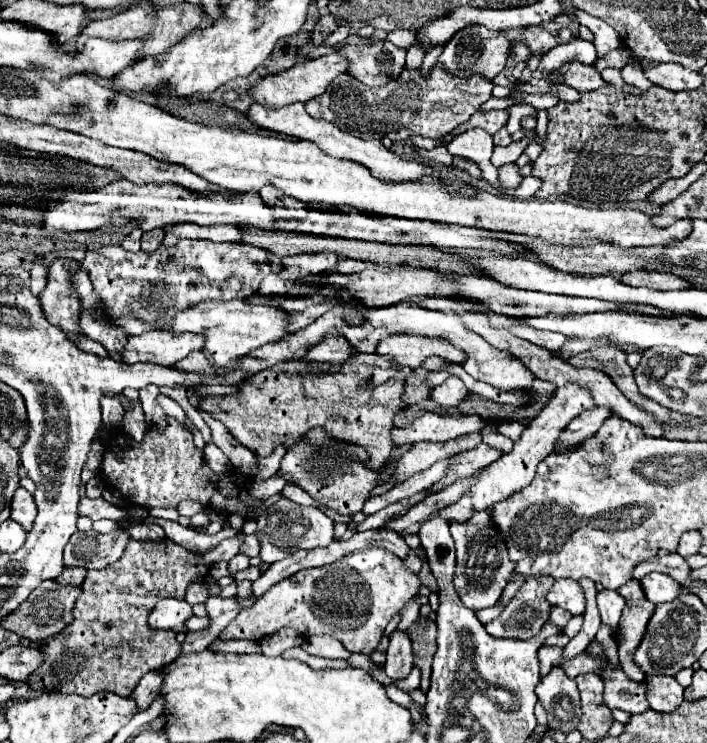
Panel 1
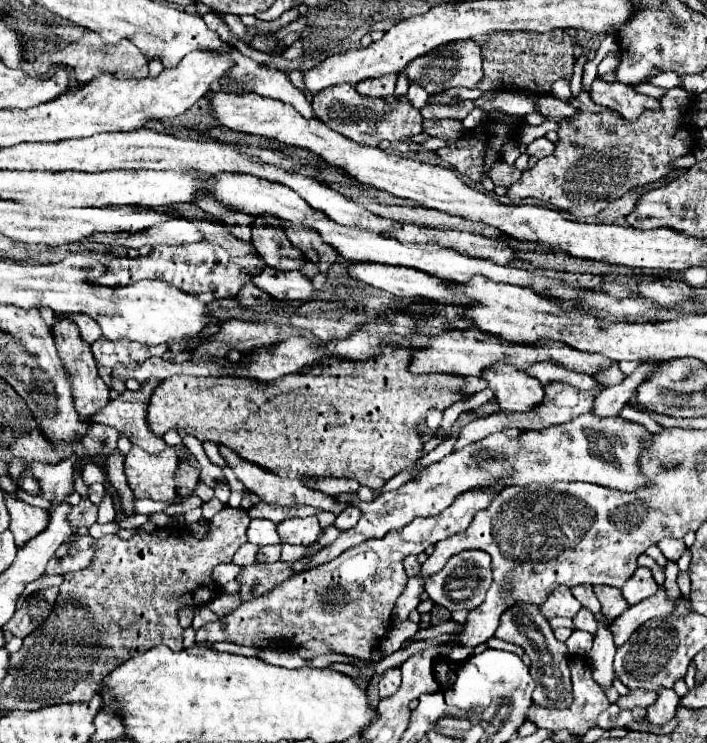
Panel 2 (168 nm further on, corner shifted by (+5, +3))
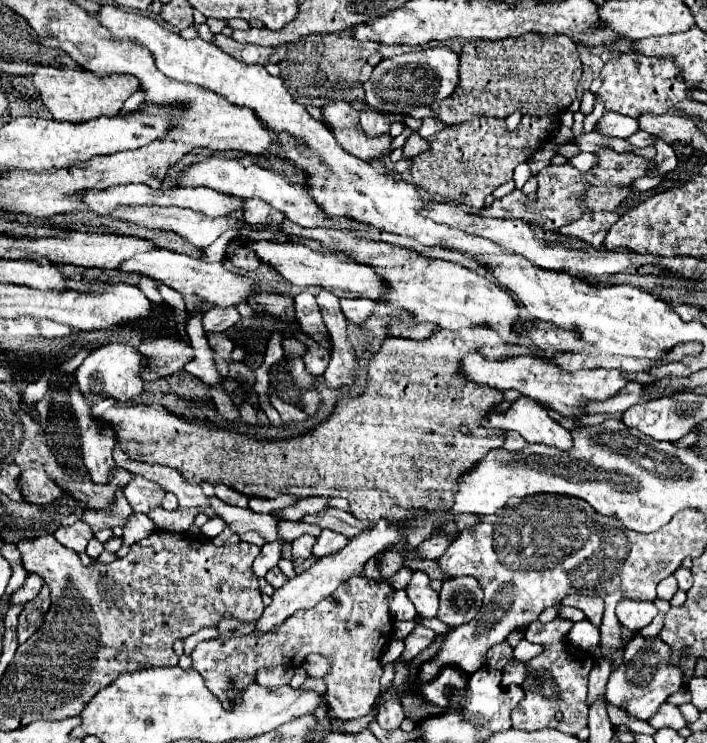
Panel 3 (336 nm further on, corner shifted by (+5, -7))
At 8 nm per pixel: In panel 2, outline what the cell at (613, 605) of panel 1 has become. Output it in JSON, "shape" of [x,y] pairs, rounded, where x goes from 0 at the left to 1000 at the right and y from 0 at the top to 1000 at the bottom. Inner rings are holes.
{"shape":[[[844,836],[844,852],[842,852],[842,865],[839,873],[830,882],[830,892],[839,903],[839,914],[853,925],[864,922],[867,917],[867,884],[870,884],[870,865],[867,865],[867,852],[859,838]]]}

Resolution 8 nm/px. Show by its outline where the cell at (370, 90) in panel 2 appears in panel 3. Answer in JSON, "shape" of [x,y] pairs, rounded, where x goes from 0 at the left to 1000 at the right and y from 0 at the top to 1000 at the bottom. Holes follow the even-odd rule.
{"shape":[[[516,147],[511,149],[511,171],[516,176],[516,182],[522,184],[533,184],[533,182],[545,182],[550,179],[550,163],[545,157],[545,152],[533,152],[528,147]]]}

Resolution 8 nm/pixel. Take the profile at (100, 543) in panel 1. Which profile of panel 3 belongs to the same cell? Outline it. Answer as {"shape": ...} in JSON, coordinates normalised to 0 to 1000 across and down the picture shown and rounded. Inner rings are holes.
{"shape":[[[38,774],[38,779],[35,779],[35,785],[18,798],[18,803],[16,803],[16,809],[13,809],[13,814],[30,814],[30,812],[38,812],[38,809],[44,809],[52,798],[55,798],[55,793],[58,793],[58,787],[61,787],[61,779],[55,777],[55,774]]]}

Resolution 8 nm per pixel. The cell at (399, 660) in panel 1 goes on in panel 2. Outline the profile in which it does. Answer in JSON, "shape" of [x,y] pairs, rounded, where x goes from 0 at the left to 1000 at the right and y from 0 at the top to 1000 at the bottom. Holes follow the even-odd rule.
{"shape":[[[553,898],[542,906],[539,917],[536,917],[536,938],[550,938],[556,935],[562,927],[564,927],[564,919],[567,919],[567,903],[564,898]]]}

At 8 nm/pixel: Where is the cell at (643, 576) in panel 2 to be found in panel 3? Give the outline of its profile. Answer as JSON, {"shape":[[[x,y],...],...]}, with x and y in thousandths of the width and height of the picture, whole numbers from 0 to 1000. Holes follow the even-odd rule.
{"shape":[[[884,806],[873,814],[873,830],[876,830],[876,838],[881,844],[887,844],[890,849],[904,849],[909,844],[915,844],[924,830],[929,828],[929,817],[924,812],[912,812],[912,809],[893,809],[893,806]]]}

